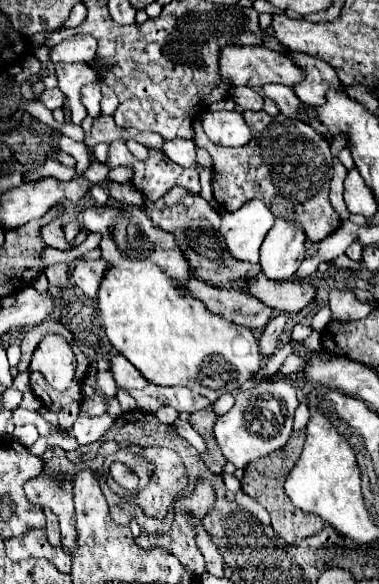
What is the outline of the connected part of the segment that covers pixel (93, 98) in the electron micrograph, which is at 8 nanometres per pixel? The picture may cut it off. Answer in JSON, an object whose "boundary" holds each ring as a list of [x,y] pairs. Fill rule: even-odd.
{"boundary":[[[101,78],[97,82],[81,88],[81,104],[85,106],[85,110],[91,118],[97,118],[101,114],[99,102],[101,102]]]}

